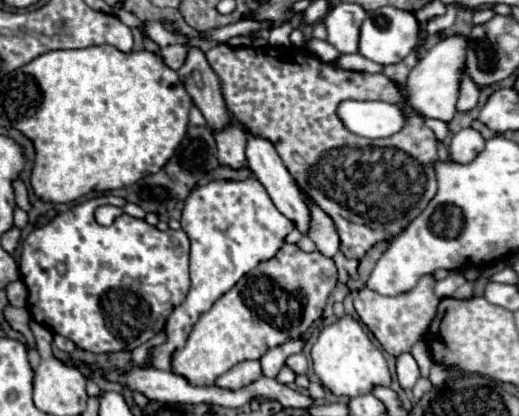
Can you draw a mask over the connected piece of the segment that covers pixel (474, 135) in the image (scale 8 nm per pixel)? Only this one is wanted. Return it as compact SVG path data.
M469 127L453 135L449 145L449 155L451 155L451 161L455 163L469 163L481 153L483 147L485 147L485 139L479 135L479 131Z

